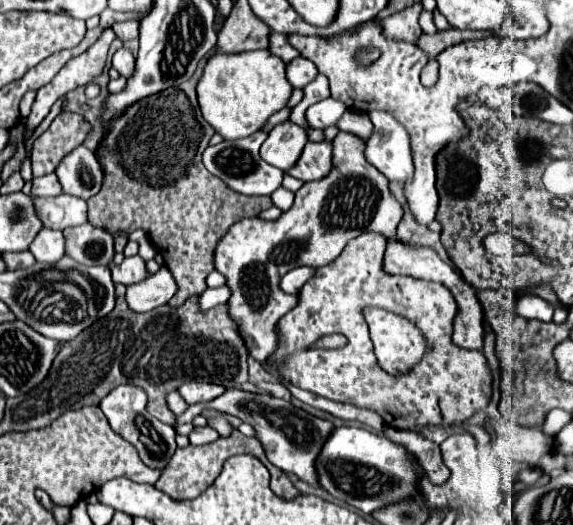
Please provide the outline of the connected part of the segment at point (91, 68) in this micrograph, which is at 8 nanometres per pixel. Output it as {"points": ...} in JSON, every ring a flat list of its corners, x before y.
{"points":[[104,29,102,37,88,47,82,55,70,59,60,73,54,77,54,81,50,81,50,85,44,85,42,89,38,89,36,95,36,103,32,105,32,113,30,113,30,129,36,129,40,125,40,121,48,115,52,103,60,97,66,95,68,91,88,85,92,83,104,69,106,65,106,57,108,57,108,47,110,43,116,39,112,29]]}

